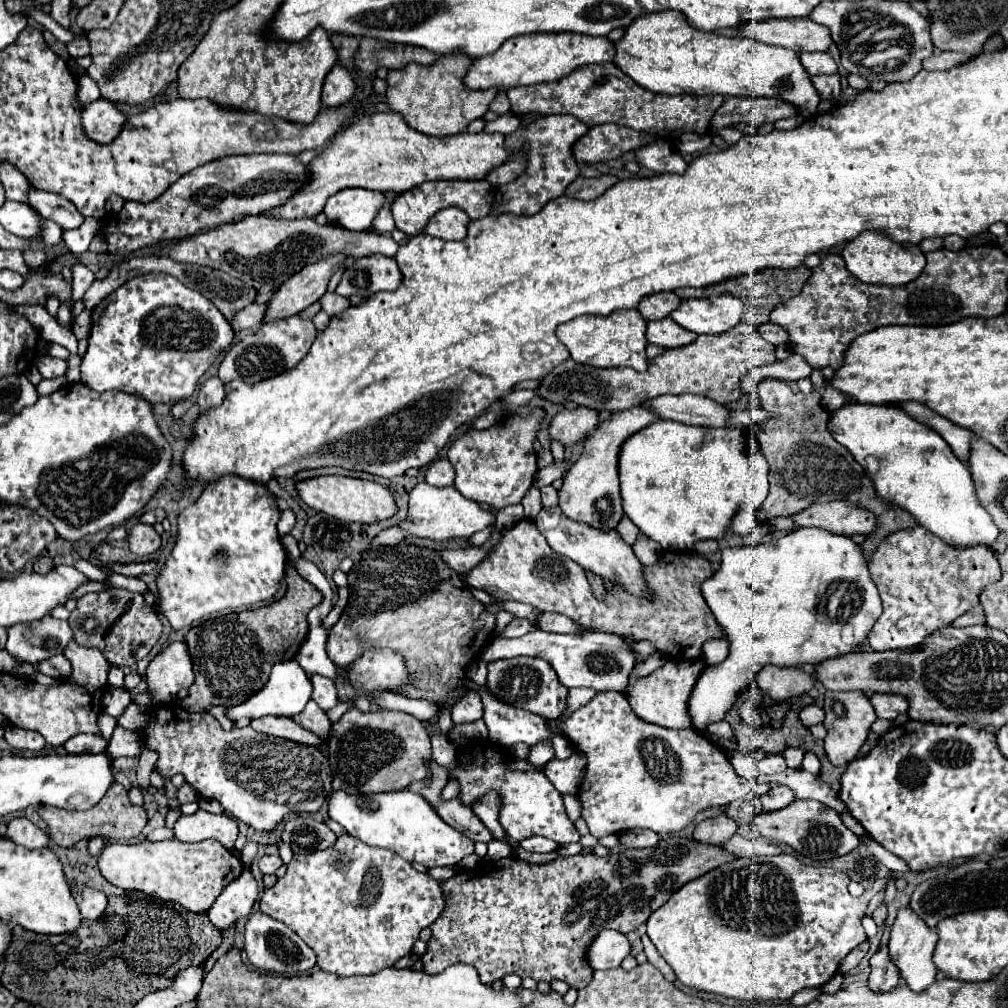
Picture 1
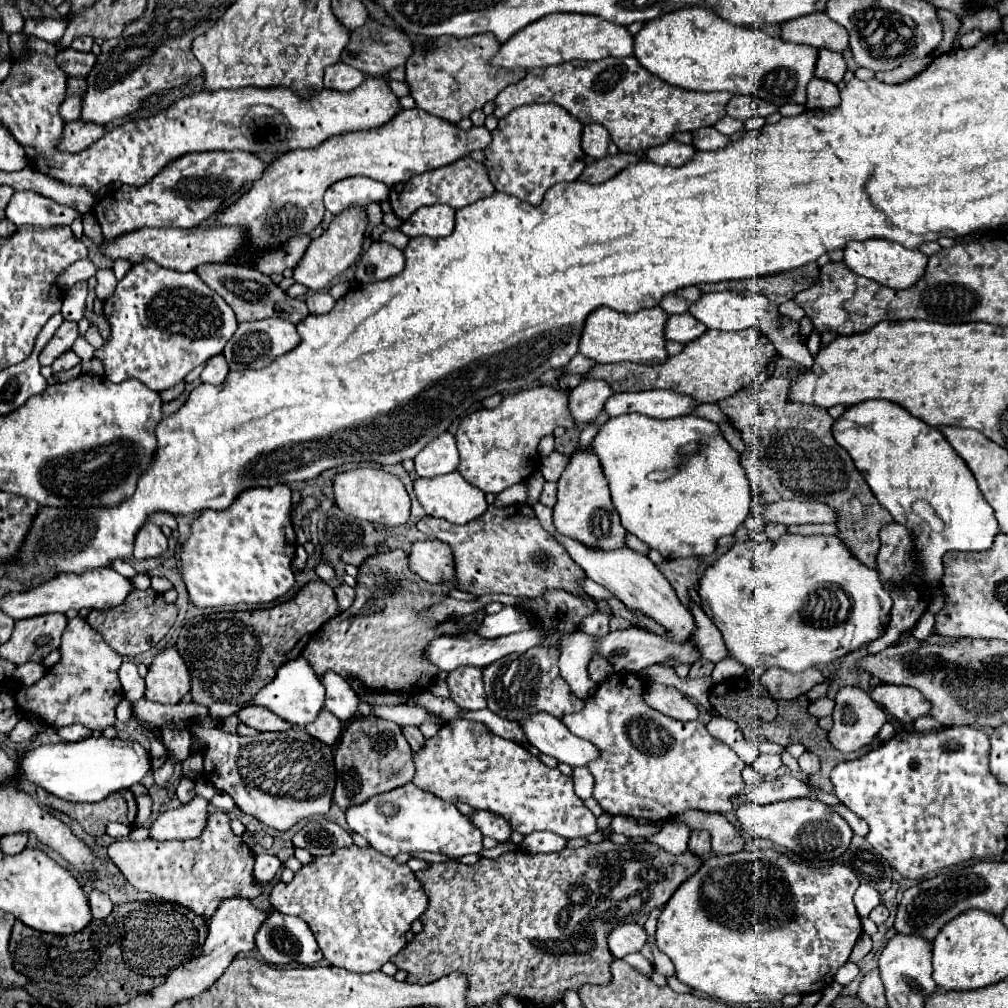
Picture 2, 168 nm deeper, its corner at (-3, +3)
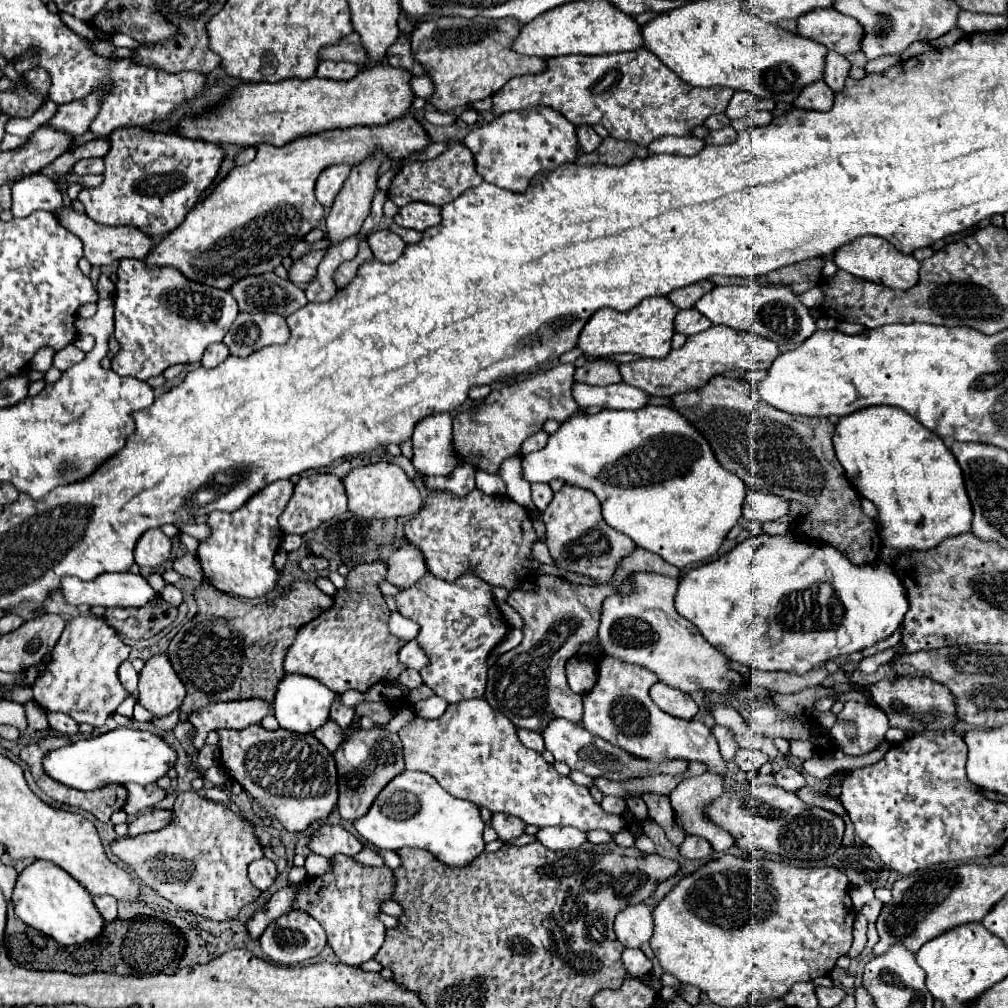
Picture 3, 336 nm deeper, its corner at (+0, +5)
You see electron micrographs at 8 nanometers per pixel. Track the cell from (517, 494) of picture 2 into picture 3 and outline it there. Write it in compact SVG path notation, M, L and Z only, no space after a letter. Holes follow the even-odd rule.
M645 406L641 410L635 410L635 412L611 412L611 410L601 410L599 414L581 414L581 416L573 416L571 420L563 422L559 426L559 430L555 434L549 436L549 442L543 450L537 450L537 452L531 452L531 454L525 454L523 456L523 478L529 482L529 484L535 484L535 482L551 482L553 478L561 478L569 484L577 484L581 488L587 488L591 490L599 502L601 502L601 508L603 508L603 518L605 522L627 534L639 548L645 548L649 552L655 552L659 554L665 562L677 566L679 570L689 566L691 562L699 562L699 560L705 560L709 556L713 556L723 538L727 536L727 532L739 522L741 518L741 506L743 506L743 496L745 496L745 484L743 480L739 480L733 472L725 470L717 460L715 460L715 454L711 452L711 446L707 444L707 440L701 436L701 432L695 432L695 428L691 428L691 424L687 424L687 420L683 420L683 416L679 416L679 412L675 412L673 408L667 408L667 406Z

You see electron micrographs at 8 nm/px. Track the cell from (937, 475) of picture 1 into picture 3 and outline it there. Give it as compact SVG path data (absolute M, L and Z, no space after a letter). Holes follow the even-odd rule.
M871 406L871 408L863 408L859 412L853 412L851 416L841 418L839 424L835 426L833 446L835 446L835 452L837 452L837 460L843 464L843 468L847 472L847 478L851 480L851 484L857 488L857 492L861 496L865 496L867 500L871 500L877 506L877 510L879 510L879 530L881 530L883 546L889 548L889 554L885 558L879 558L881 562L885 562L885 564L891 566L891 564L895 564L895 556L901 554L901 552L905 552L905 550L931 550L931 548L937 548L947 538L955 538L955 536L961 536L963 532L971 532L971 500L967 500L967 490L963 488L963 472L959 468L959 462L947 450L947 446L943 444L941 438L937 438L927 428L923 428L913 416L909 416L901 408L895 408L895 406Z

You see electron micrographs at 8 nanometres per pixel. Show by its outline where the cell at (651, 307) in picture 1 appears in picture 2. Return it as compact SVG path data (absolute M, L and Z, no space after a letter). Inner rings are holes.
M688 286L682 290L676 290L674 294L668 294L666 298L662 298L660 306L664 308L666 314L682 314L688 312L688 308L702 296L702 292L696 286Z

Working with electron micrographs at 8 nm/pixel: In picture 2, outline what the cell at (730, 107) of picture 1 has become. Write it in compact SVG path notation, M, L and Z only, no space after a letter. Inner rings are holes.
M732 96L732 100L728 102L726 106L726 112L728 116L740 120L740 122L746 122L750 116L768 116L776 110L774 104L768 104L768 102L762 102L760 98L756 96Z

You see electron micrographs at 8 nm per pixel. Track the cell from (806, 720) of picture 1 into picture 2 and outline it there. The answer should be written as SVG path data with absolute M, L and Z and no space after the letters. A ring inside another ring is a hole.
M820 698L820 700L810 702L808 712L810 712L812 716L816 716L816 718L824 718L824 716L832 714L832 708L834 708L834 700L830 700L830 698Z

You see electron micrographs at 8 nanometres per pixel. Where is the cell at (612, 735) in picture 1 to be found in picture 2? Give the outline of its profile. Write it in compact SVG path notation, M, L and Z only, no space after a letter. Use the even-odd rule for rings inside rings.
M612 674L586 700L586 706L580 712L562 718L562 722L570 728L572 734L594 742L594 746L598 746L602 754L596 762L590 762L588 766L596 780L594 798L600 802L604 812L610 812L612 816L622 814L642 818L646 822L662 822L662 818L670 818L670 814L678 814L678 810L688 808L722 814L730 812L730 798L742 794L746 786L742 778L744 762L726 744L710 736L702 722L678 722L650 708L642 698L644 686L646 682L636 674Z

